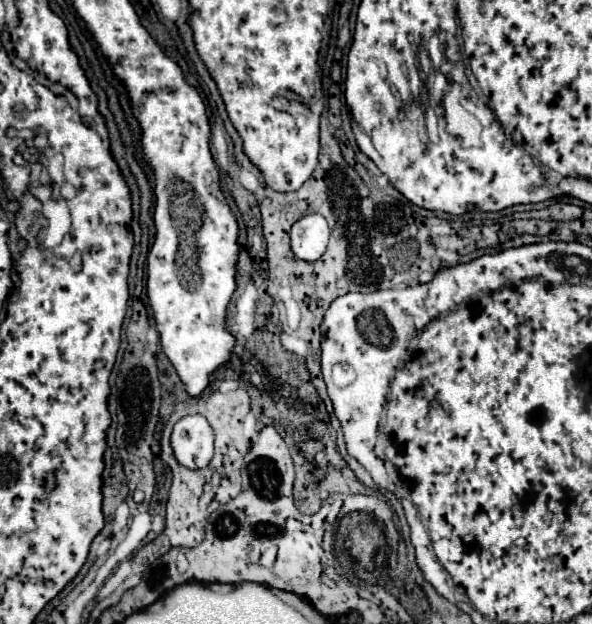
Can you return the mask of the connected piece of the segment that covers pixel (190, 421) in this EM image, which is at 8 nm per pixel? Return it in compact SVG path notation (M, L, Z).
M187 415L175 423L171 447L181 465L189 469L207 467L213 457L213 429L201 415Z

